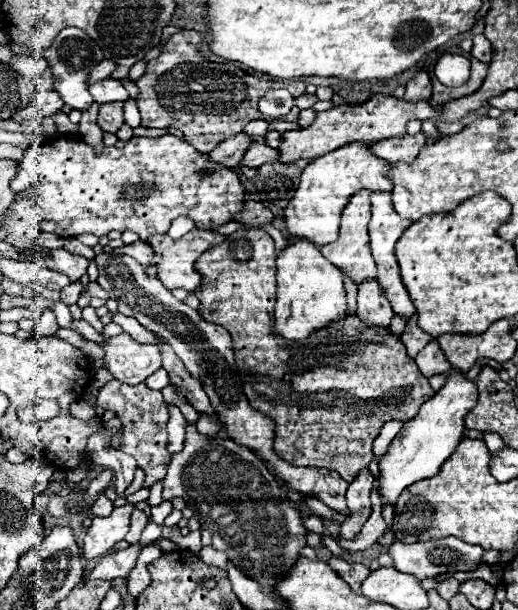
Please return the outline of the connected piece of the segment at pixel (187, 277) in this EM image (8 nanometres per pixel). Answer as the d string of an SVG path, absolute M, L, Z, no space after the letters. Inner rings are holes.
M200 228L190 230L188 234L184 234L178 240L172 240L170 236L150 238L148 242L154 248L154 260L152 262L158 266L158 278L162 280L162 284L166 284L168 290L174 290L174 288L184 288L188 292L196 290L196 286L200 286L200 282L202 282L202 274L194 268L194 262L198 260L198 256L206 248L218 246L222 240L224 240L224 236L220 236L218 232L214 232L214 230L200 230Z

